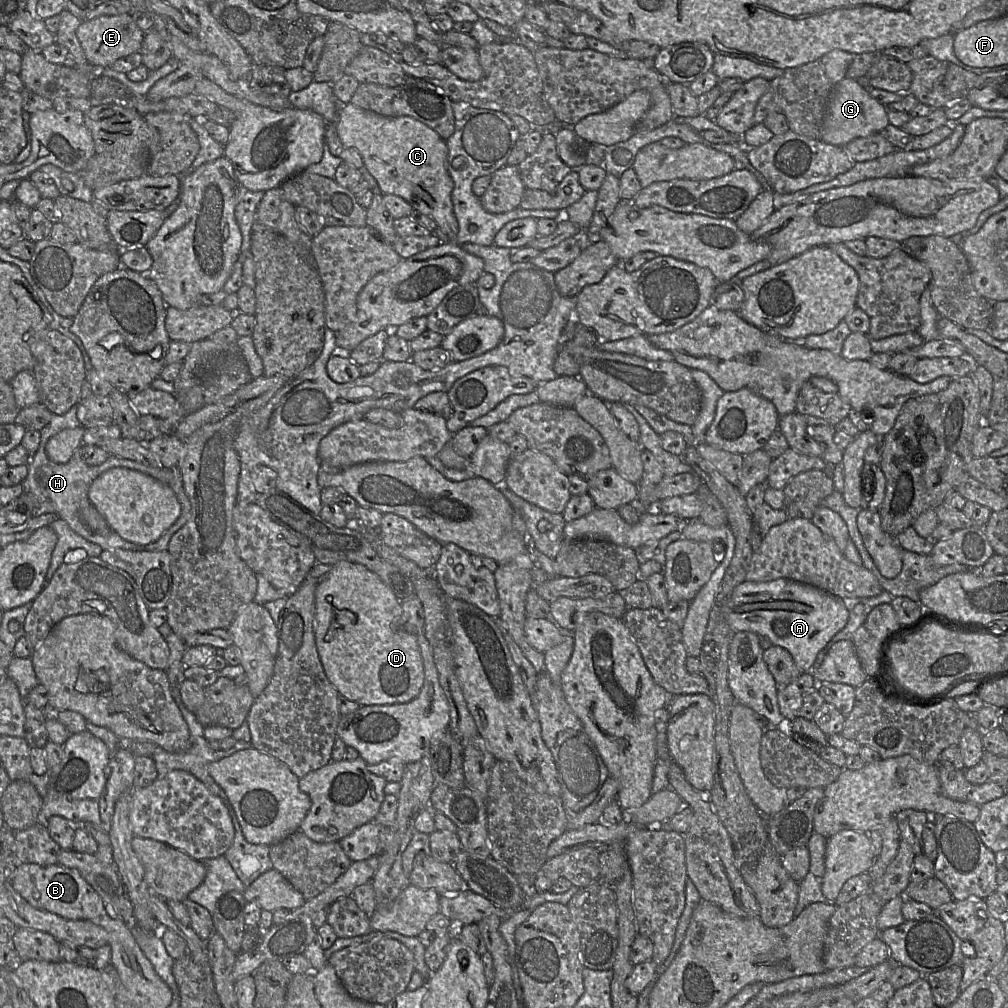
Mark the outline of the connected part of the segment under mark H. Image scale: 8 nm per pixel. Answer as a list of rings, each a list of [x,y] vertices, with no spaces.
[[[74,405],[67,413],[63,415],[57,415],[53,413],[50,423],[39,431],[41,434],[41,440],[37,452],[28,457],[28,461],[26,463],[28,467],[28,474],[24,481],[21,483],[23,487],[23,493],[33,495],[34,507],[36,507],[37,509],[45,505],[55,505],[56,511],[53,512],[53,514],[55,514],[56,517],[64,520],[75,533],[77,533],[84,539],[99,545],[103,550],[119,548],[128,550],[146,550],[153,552],[167,551],[168,544],[172,535],[186,522],[186,514],[184,510],[181,511],[181,515],[177,519],[177,521],[161,536],[158,541],[155,541],[148,545],[140,545],[129,542],[123,539],[113,530],[107,535],[96,534],[82,522],[80,518],[81,504],[84,500],[86,500],[86,498],[88,498],[88,490],[92,482],[99,475],[111,468],[116,467],[129,468],[142,472],[144,474],[148,474],[149,468],[157,467],[151,467],[134,460],[111,454],[107,458],[107,460],[100,465],[88,465],[81,459],[79,448],[75,451],[74,455],[67,463],[56,463],[51,461],[45,450],[48,440],[64,429],[76,428],[79,426],[80,422],[77,418],[77,405]]]

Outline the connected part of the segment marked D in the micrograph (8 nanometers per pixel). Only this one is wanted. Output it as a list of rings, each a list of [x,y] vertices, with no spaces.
[[[340,561],[315,589],[314,633],[324,672],[340,695],[360,705],[406,703],[420,692],[424,666],[417,637],[400,627],[401,601],[365,566]]]

